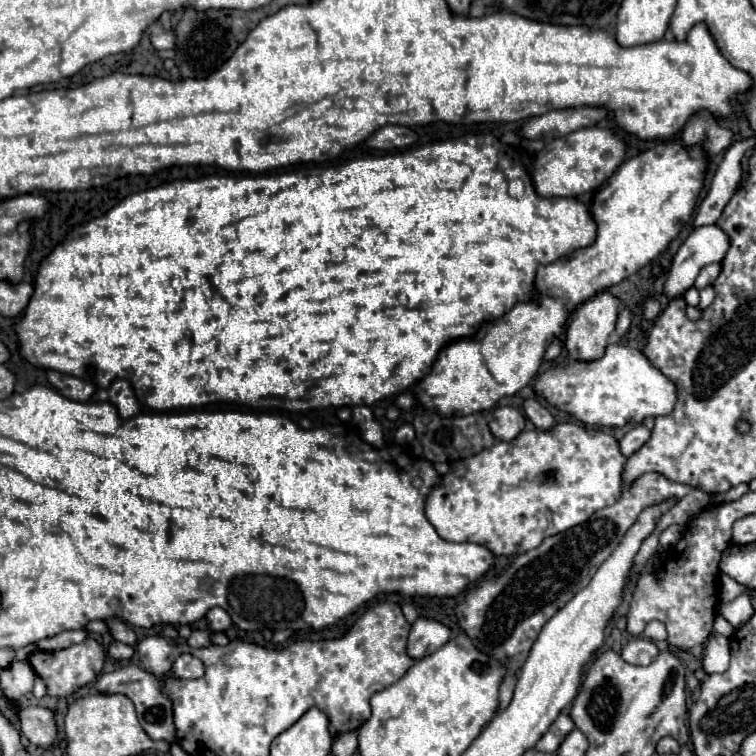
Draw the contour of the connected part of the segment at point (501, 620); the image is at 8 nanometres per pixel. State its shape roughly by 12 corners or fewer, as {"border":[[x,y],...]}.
{"border":[[646,472],[616,504],[520,554],[456,606],[506,668],[498,712],[546,620],[586,588],[642,508],[678,496],[630,568],[712,494]]}

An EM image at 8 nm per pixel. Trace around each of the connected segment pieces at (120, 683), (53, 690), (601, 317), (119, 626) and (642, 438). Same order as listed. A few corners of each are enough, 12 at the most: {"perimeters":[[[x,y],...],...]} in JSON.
{"perimeters":[[[140,666],[96,680],[92,692],[118,692],[136,706],[152,740],[176,740],[172,702]],[[92,636],[30,654],[48,696],[68,698],[96,680],[106,658]],[[600,292],[572,316],[570,360],[596,360],[614,332],[620,300]],[[118,618],[106,620],[114,640],[136,646],[136,634]],[[636,424],[620,440],[620,450],[628,458],[650,438],[644,424]]]}

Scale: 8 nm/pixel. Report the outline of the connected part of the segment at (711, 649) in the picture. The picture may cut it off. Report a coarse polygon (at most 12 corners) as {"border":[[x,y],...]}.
{"border":[[710,634],[702,668],[724,672],[730,660],[728,638]]}

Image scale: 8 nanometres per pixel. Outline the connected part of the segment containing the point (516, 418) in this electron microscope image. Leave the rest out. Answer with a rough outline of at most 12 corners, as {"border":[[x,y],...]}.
{"border":[[512,406],[492,412],[490,430],[498,440],[514,440],[526,426]]}

